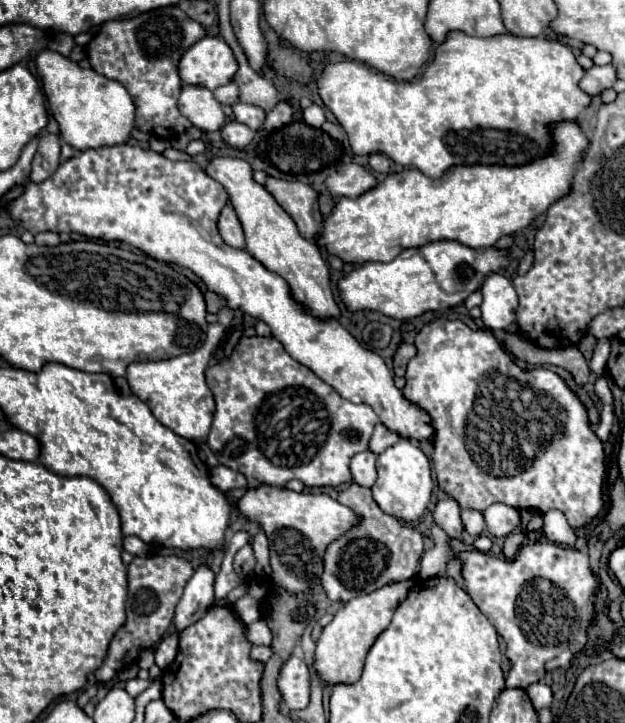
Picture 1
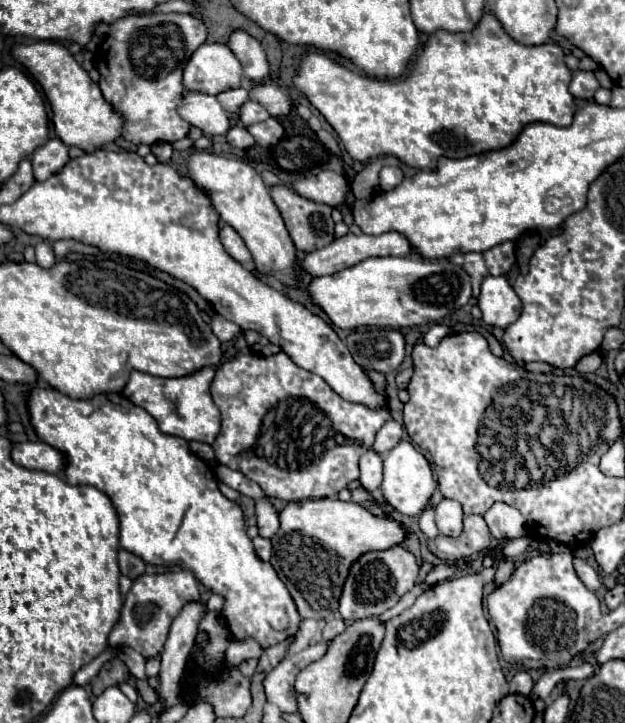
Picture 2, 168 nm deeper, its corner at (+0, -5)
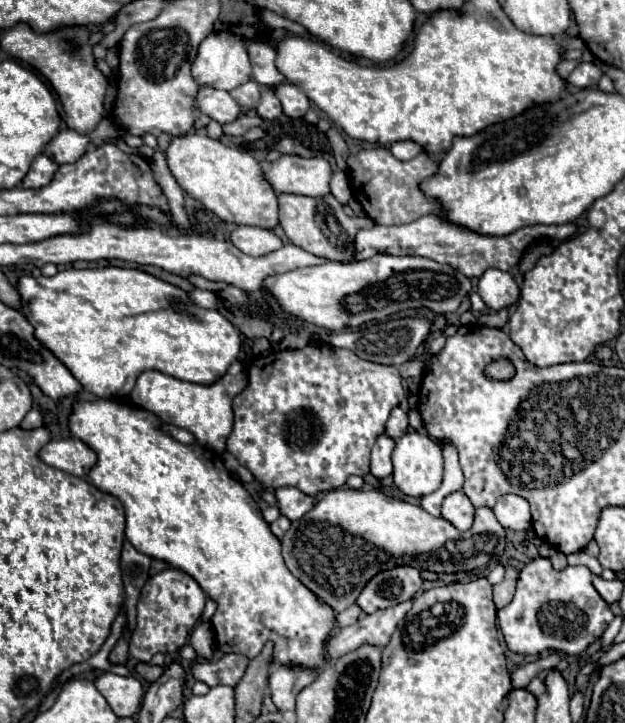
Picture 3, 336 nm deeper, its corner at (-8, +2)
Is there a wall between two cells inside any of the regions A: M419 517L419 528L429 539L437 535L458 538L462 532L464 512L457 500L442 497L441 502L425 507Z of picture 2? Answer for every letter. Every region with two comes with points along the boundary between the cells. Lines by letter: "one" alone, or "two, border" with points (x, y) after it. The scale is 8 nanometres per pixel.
A: two, border (433, 505), (433, 518), (440, 534)

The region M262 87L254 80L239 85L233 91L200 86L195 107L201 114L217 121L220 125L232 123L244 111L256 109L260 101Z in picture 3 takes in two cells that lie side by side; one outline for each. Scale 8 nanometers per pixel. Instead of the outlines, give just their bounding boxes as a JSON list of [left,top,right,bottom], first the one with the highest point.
[[230,80,262,111],[195,86,244,125]]

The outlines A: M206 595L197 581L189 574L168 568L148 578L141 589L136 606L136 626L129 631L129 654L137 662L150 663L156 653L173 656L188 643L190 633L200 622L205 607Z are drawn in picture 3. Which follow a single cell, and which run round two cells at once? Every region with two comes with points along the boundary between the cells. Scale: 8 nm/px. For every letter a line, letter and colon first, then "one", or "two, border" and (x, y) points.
A: one

